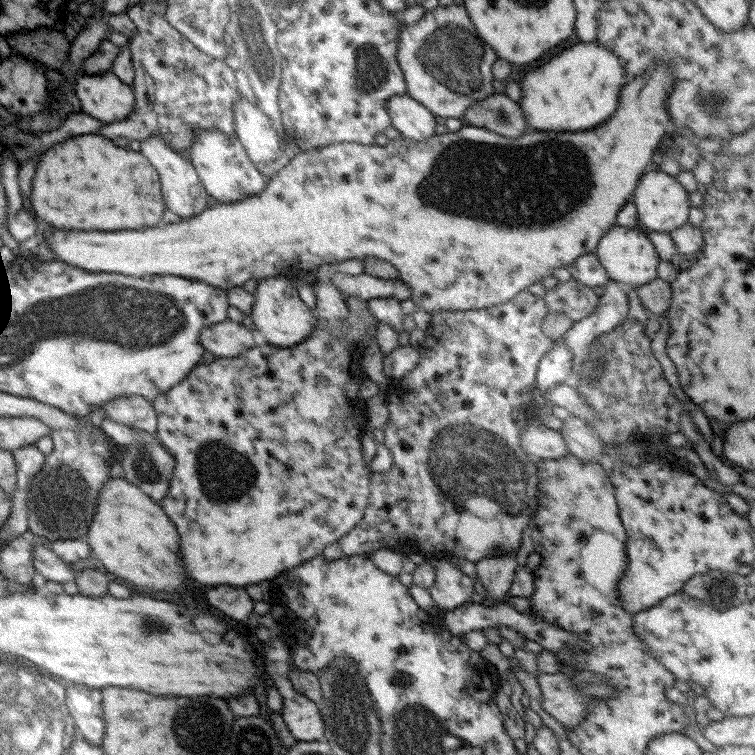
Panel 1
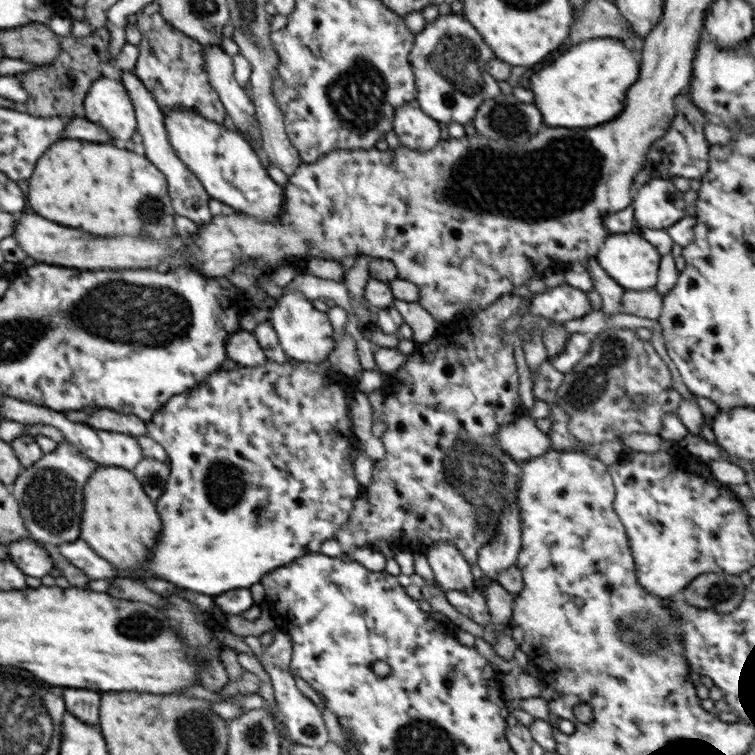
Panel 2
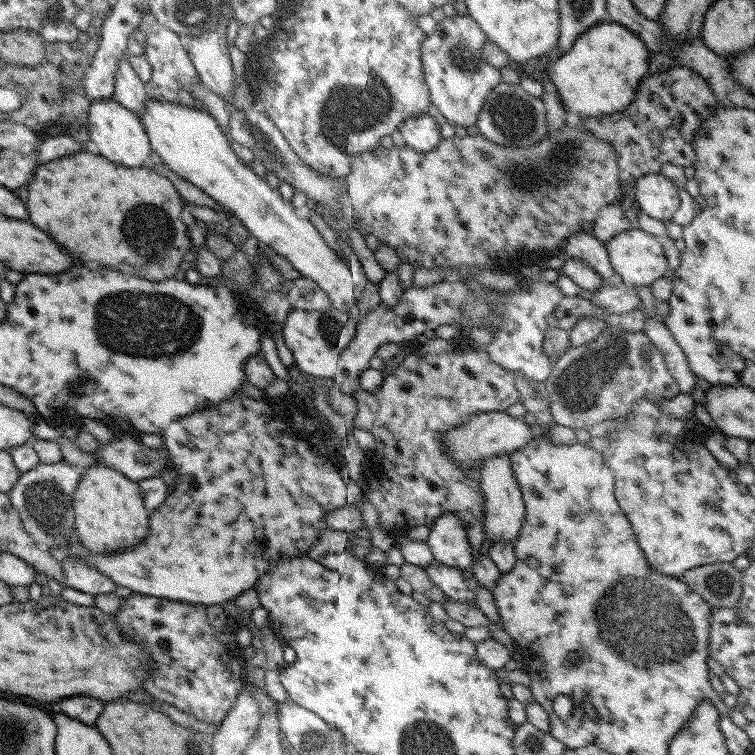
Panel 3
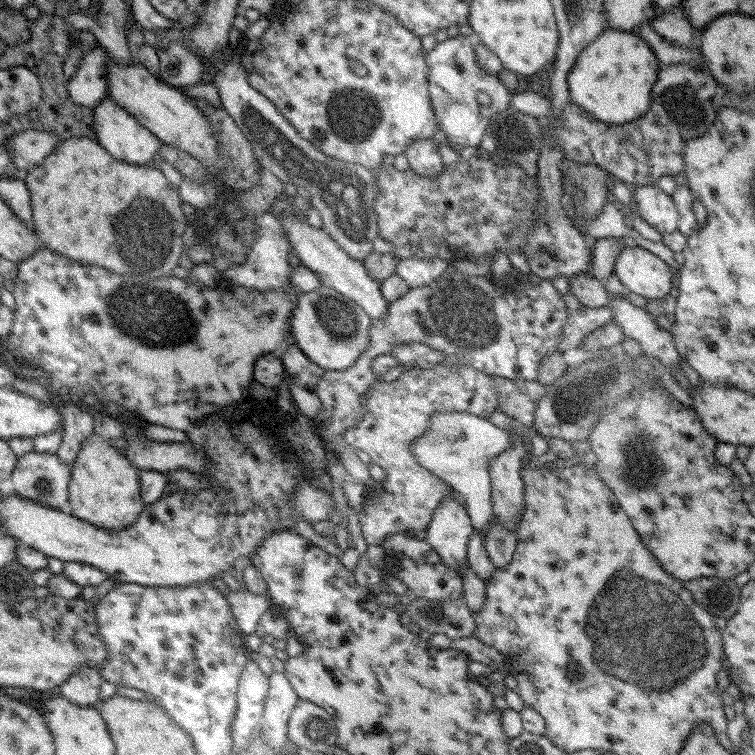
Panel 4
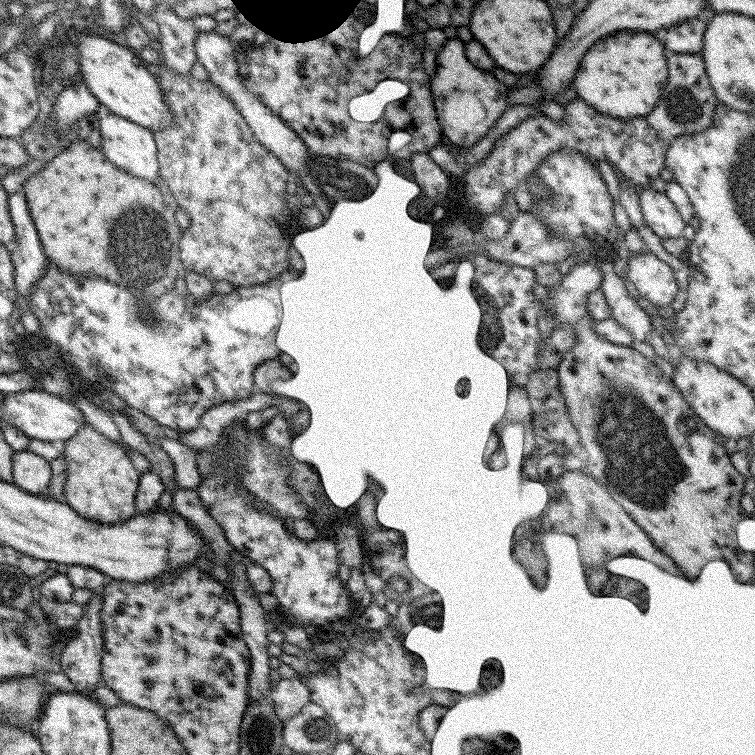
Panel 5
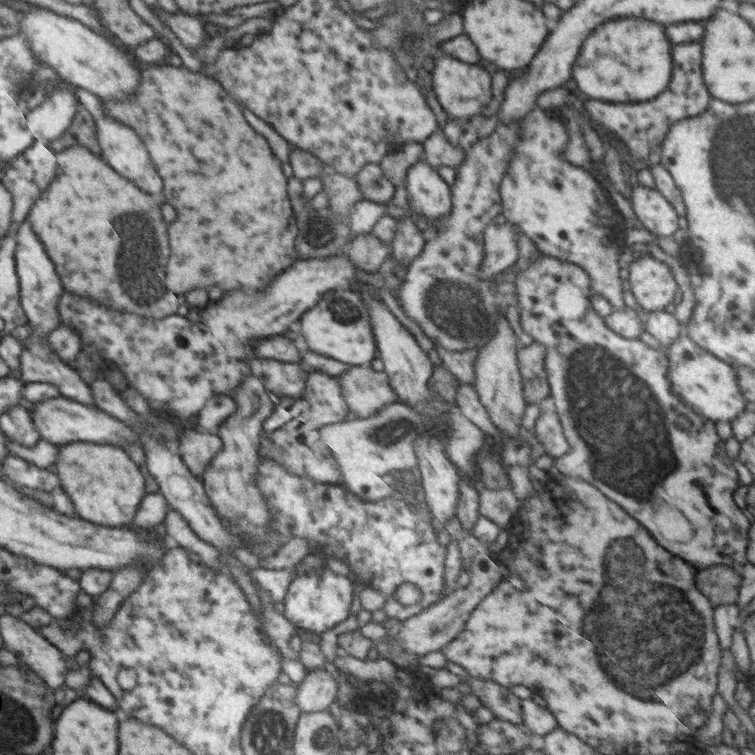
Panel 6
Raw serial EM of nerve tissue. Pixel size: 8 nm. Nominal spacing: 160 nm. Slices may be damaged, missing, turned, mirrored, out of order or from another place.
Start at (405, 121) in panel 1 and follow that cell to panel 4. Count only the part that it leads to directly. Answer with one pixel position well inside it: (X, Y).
(424, 157)

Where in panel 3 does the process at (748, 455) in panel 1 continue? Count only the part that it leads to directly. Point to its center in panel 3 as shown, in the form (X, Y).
(740, 412)

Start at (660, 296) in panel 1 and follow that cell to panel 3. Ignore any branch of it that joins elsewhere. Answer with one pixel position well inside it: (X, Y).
(621, 298)

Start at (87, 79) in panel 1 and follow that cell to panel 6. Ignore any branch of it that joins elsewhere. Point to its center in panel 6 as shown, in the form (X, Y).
(122, 148)

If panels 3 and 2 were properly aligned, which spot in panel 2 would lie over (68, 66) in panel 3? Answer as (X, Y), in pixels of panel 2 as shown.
(68, 55)

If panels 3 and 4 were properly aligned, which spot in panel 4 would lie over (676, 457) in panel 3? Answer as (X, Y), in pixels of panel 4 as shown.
(676, 468)

